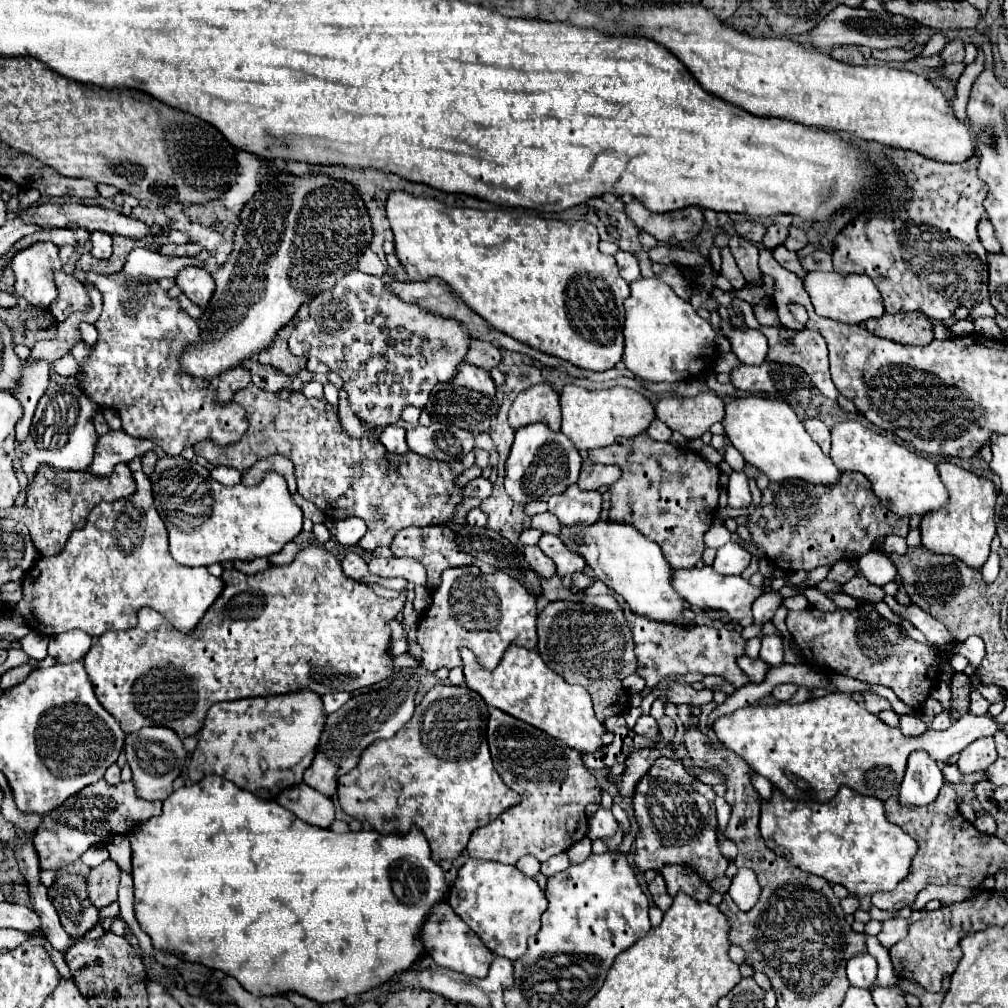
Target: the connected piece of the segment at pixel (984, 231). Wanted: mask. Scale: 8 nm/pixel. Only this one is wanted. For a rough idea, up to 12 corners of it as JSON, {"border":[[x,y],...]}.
{"border":[[987,217],[979,221],[979,239],[987,251],[1001,252]]}

